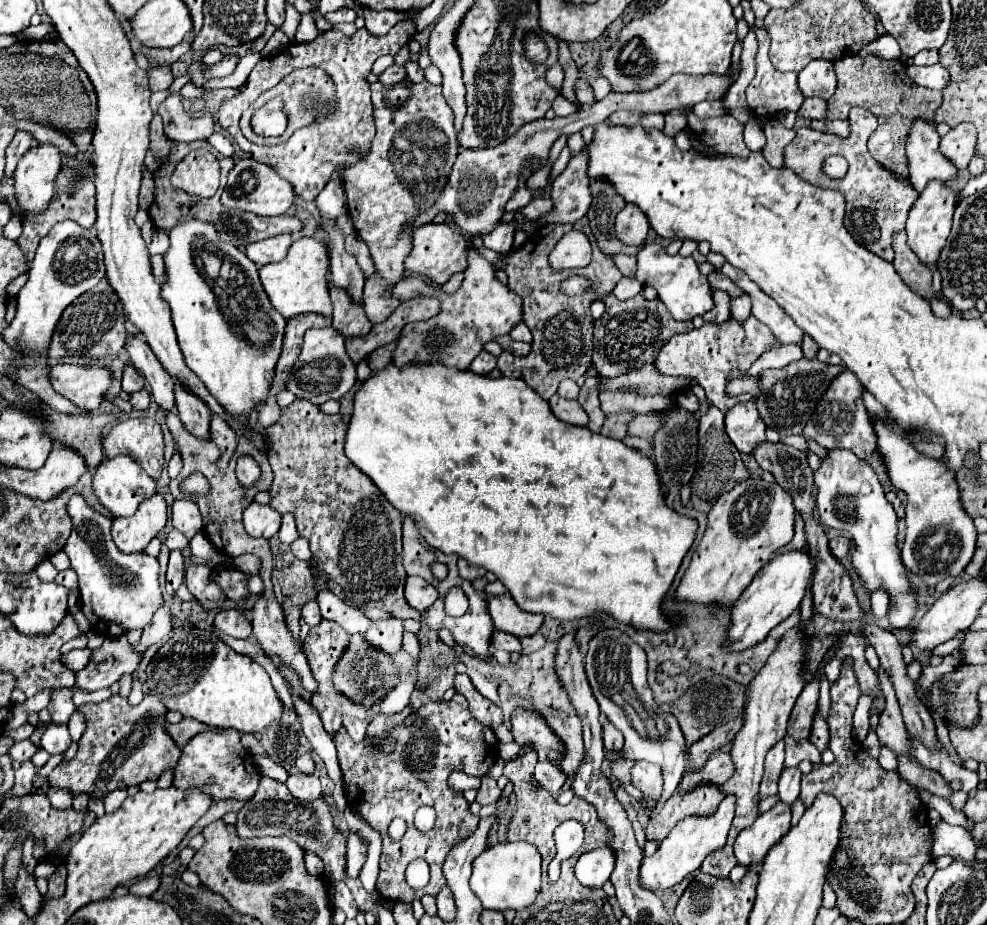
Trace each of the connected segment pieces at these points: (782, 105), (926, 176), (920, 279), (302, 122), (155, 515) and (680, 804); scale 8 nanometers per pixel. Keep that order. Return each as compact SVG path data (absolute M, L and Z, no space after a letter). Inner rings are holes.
M753 26L753 32L755 32L757 42L759 42L759 52L757 52L757 58L755 58L755 64L757 64L755 78L747 86L747 104L749 104L749 108L753 110L755 116L761 116L761 118L771 118L779 110L797 112L801 108L801 102L803 102L803 94L801 94L801 90L797 90L797 72L777 70L769 60L769 34L767 34L767 30Z
M915 118L907 134L907 162L909 180L921 192L933 178L951 180L957 176L957 168L939 152L939 132L935 122Z
M905 232L895 236L893 250L895 250L893 266L899 272L899 276L909 284L909 288L913 292L917 292L925 300L929 300L933 296L933 290L931 290L931 274L933 272L929 266L919 262L919 258L917 258L917 254L913 254L913 250L909 250Z
M311 66L297 69L283 78L277 86L273 86L273 88L267 90L267 92L263 92L263 94L243 112L243 116L241 116L241 132L243 132L243 136L245 136L249 142L255 142L255 144L279 144L279 142L285 142L297 128L313 124L319 116L329 116L329 114L333 114L335 108L337 108L337 92L333 90L333 78L329 78L329 74L325 74L325 70L321 70L321 68L318 67ZM275 96L279 96L279 98L283 100L283 108L285 108L285 112L287 112L287 116L289 116L289 128L287 128L279 138L263 138L263 136L259 136L259 134L253 132L253 128L251 128L251 116L253 116L261 106L265 106L271 98L275 98ZM305 98L309 98L309 100L313 100L313 102L319 102L323 108L321 108L321 110L317 110L317 108L307 108L307 106L303 104Z
M161 494L145 498L139 510L129 518L113 520L113 540L121 552L139 552L165 528L167 524L167 502Z
M697 786L697 790L689 790L689 794L681 794L681 790L677 790L663 808L659 806L655 810L655 818L651 816L647 840L661 842L673 826L689 814L713 814L723 798L725 794L721 794L721 786Z

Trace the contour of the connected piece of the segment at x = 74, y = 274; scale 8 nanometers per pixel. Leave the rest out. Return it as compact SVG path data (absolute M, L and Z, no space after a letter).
M63 220L57 222L51 232L41 240L35 258L31 262L31 268L27 272L29 280L21 288L17 295L17 306L15 318L5 330L5 340L9 344L15 344L17 350L21 350L21 360L19 366L21 370L17 372L17 382L29 388L31 392L39 394L41 400L45 400L53 410L61 410L61 414L81 414L73 402L67 398L61 398L51 384L49 378L45 376L45 348L51 340L51 334L55 330L55 324L61 316L61 312L83 292L91 290L87 288L87 282L101 280L105 276L105 264L103 264L103 250L101 242L95 232L85 230L73 220Z

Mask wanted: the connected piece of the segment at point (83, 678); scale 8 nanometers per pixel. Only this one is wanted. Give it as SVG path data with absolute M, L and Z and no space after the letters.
M125 636L105 638L103 646L99 650L93 650L89 666L77 672L77 686L85 690L109 688L123 674L135 672L143 654L137 654L137 650L129 650L129 646L131 644Z

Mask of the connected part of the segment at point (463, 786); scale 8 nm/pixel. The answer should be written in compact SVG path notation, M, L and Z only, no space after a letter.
M455 770L455 772L451 772L451 776L449 776L449 786L451 786L455 792L465 792L465 790L469 790L469 788L477 788L479 784L481 784L479 778L469 776L469 774L461 772L461 770Z

